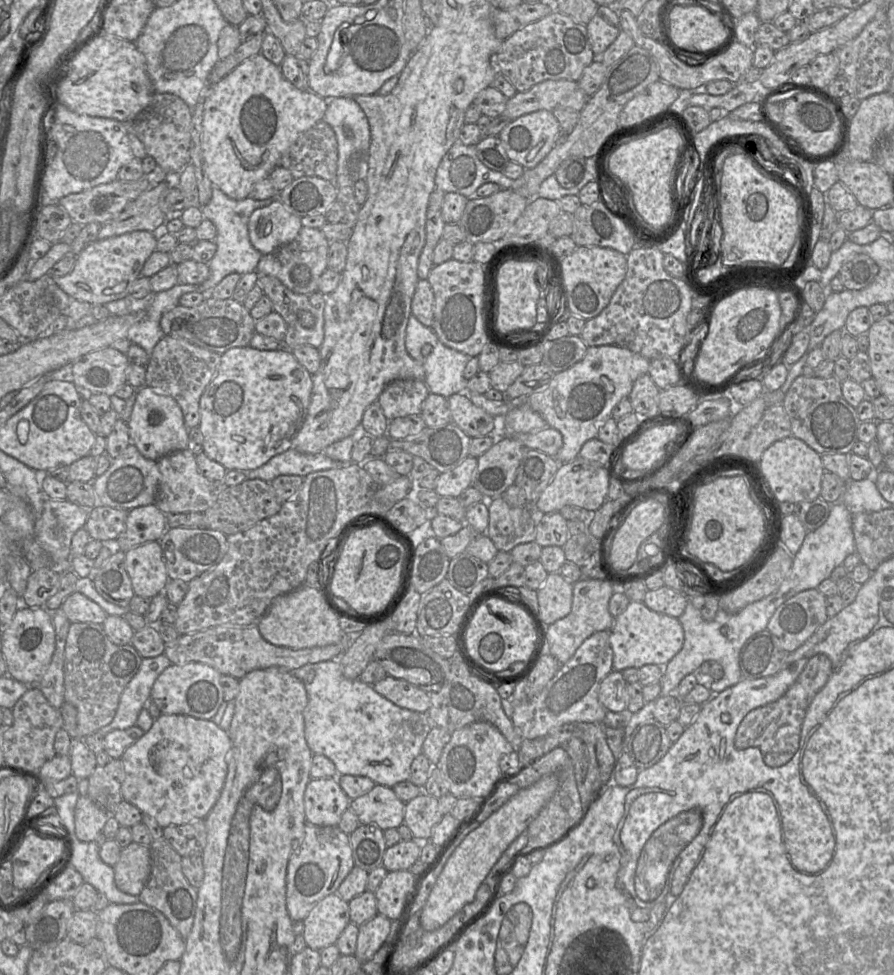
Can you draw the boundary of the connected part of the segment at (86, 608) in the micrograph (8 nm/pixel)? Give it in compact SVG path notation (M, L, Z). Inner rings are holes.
M78 591L70 594L63 601L60 609L70 623L92 622L102 624L108 616L96 602Z

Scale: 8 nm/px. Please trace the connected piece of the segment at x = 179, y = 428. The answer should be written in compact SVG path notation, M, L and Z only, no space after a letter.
M148 386L136 390L137 399L127 422L131 443L145 458L155 461L169 453L187 449L189 429L184 423L182 410L175 399Z

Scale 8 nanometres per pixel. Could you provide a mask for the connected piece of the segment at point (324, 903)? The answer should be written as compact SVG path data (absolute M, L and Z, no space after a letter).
M337 893L330 894L312 908L303 922L303 936L309 948L321 951L330 945L336 945L351 922L349 902Z

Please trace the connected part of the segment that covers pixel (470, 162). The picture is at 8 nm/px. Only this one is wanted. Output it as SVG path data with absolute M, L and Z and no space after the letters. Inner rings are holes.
M459 138L441 160L435 176L436 188L467 198L473 197L483 184L496 183L502 189L510 189L514 182L502 172L486 167L479 160L476 147L463 144Z

